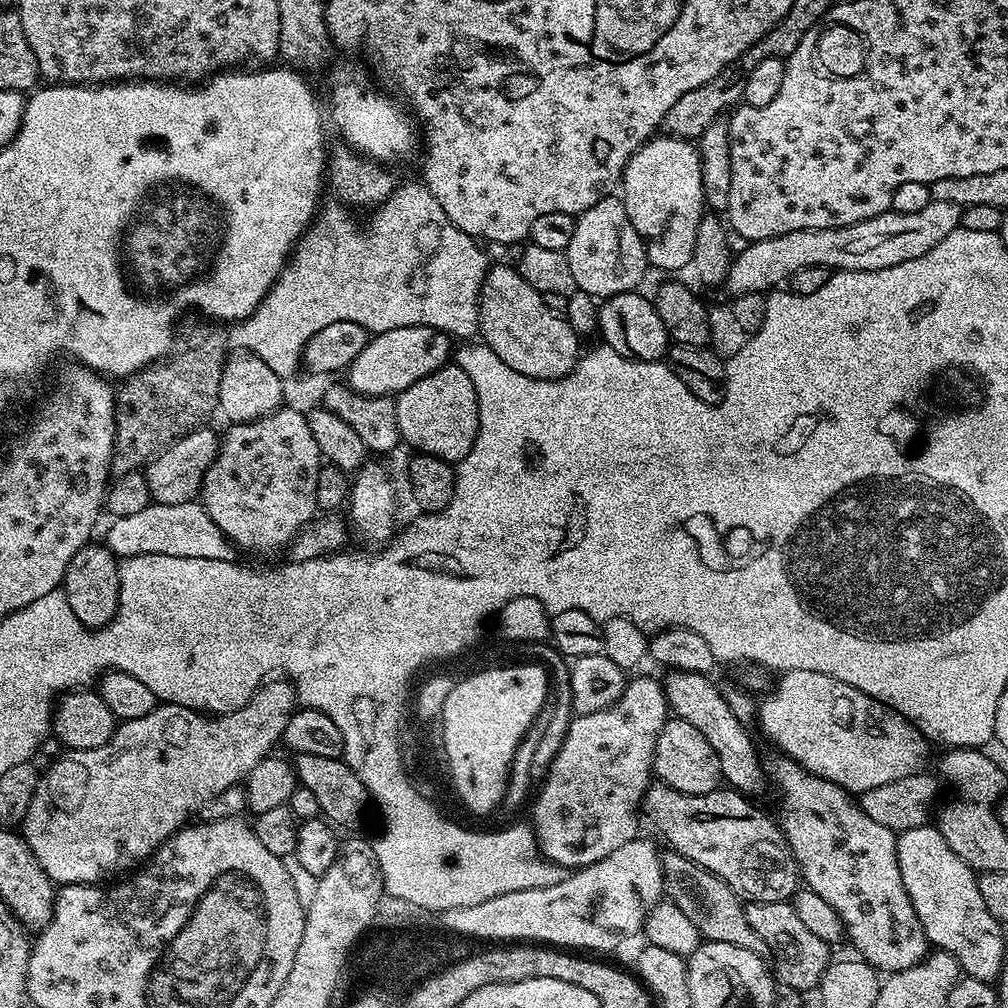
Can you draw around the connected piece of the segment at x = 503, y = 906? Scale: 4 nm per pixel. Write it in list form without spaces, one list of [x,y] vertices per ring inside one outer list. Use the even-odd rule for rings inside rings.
[[[637,838],[626,842],[626,846],[618,846],[618,850],[606,854],[606,858],[590,866],[575,869],[554,886],[498,894],[498,898],[478,902],[478,906],[462,906],[441,912],[438,920],[449,928],[447,929],[449,933],[460,938],[471,938],[473,941],[476,939],[488,940],[484,942],[543,942],[565,950],[589,948],[592,951],[589,953],[604,954],[600,952],[608,952],[611,948],[618,947],[623,940],[628,940],[631,936],[639,937],[649,910],[660,903],[663,896],[664,862],[661,849],[656,849],[648,840]]]

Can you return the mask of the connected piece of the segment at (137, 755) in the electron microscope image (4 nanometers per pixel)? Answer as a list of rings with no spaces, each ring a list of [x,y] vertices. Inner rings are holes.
[[[272,678],[261,684],[260,689],[253,694],[251,700],[233,712],[205,714],[196,712],[193,708],[161,703],[153,712],[146,714],[146,718],[123,721],[110,738],[110,742],[106,742],[106,746],[98,746],[94,750],[82,750],[81,752],[68,750],[53,759],[45,772],[43,769],[38,786],[34,790],[34,798],[30,798],[30,810],[26,810],[26,818],[22,825],[24,840],[30,846],[34,858],[40,863],[42,870],[46,870],[48,879],[52,881],[53,885],[99,884],[105,879],[103,876],[107,872],[120,872],[123,868],[135,869],[141,862],[147,861],[148,857],[161,844],[165,844],[171,836],[175,836],[181,828],[185,827],[199,813],[200,808],[206,806],[206,802],[210,802],[210,798],[214,798],[214,794],[222,794],[222,790],[226,790],[230,785],[247,781],[250,770],[254,770],[254,766],[258,766],[258,762],[262,762],[269,756],[275,749],[272,748],[275,744],[279,745],[283,741],[286,722],[290,722],[290,718],[298,707],[296,690],[292,686],[292,681],[287,678],[276,679]]]

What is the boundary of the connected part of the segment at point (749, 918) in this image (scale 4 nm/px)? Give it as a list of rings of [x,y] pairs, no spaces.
[[[753,900],[744,904],[744,918],[750,930],[766,942],[770,953],[771,963],[774,965],[774,976],[783,986],[794,986],[794,990],[808,994],[815,989],[824,971],[830,963],[830,945],[822,942],[814,933],[798,918],[795,907],[791,903],[779,900],[778,902],[758,902]]]

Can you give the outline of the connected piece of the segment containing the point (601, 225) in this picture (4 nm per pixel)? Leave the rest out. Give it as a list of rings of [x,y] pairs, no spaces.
[[[609,194],[603,196],[590,210],[579,213],[575,217],[576,225],[568,236],[568,248],[566,255],[570,262],[570,270],[574,274],[574,282],[577,289],[583,295],[593,298],[607,298],[617,296],[623,292],[637,291],[644,280],[644,271],[649,271],[648,249],[644,239],[634,230],[634,222],[630,222],[630,214],[626,214],[626,206],[619,195]]]

